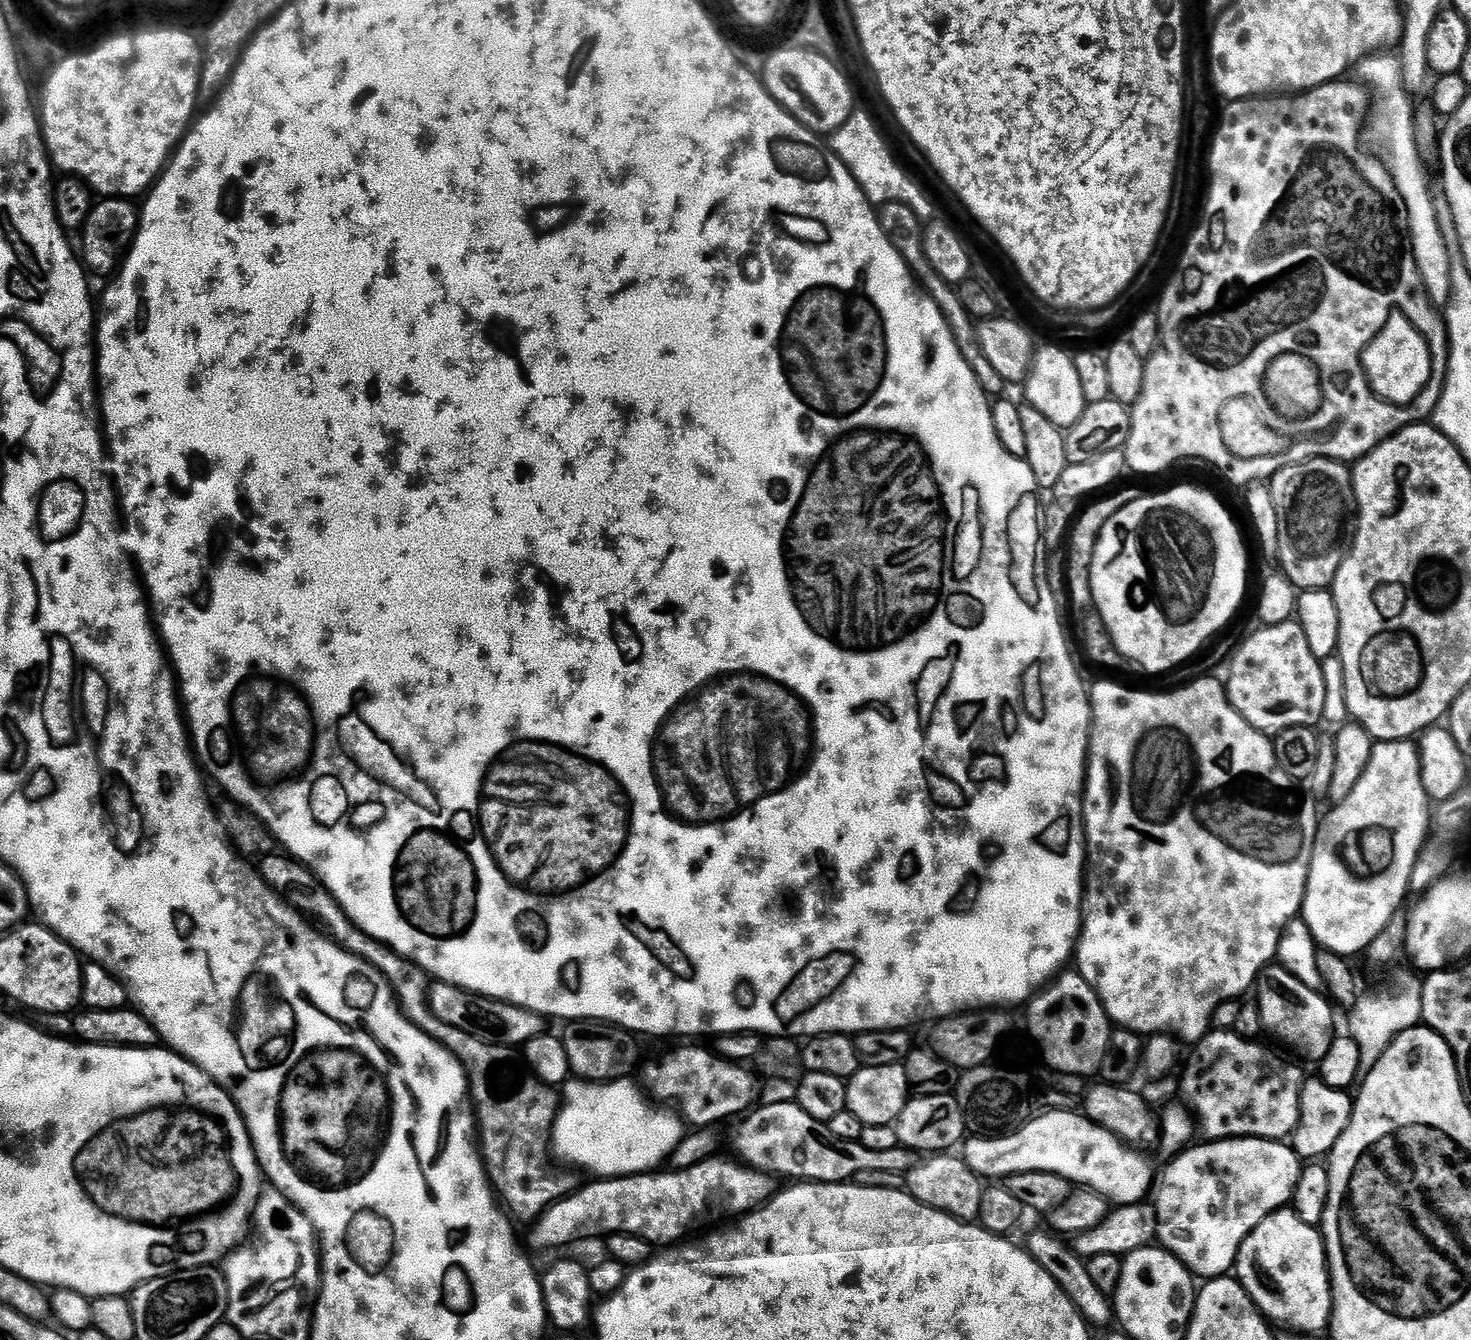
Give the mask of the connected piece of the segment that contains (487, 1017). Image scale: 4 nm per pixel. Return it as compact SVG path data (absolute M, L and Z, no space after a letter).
M433 983L428 989L428 1005L439 1020L446 1026L454 1026L458 1030L466 1030L476 1040L487 1044L502 1044L509 1050L519 1049L530 1038L545 1035L545 1017L536 1012L526 1010L517 1004L505 1000L492 1000L488 996L480 996L476 992L467 992L453 984Z

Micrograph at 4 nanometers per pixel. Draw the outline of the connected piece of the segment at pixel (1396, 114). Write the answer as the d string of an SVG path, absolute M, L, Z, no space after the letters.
M1376 54L1365 59L1362 64L1364 76L1368 79L1370 89L1370 111L1366 117L1366 140L1374 149L1380 163L1386 166L1390 178L1394 178L1394 186L1398 186L1398 194L1402 194L1402 202L1408 211L1408 235L1412 238L1414 258L1418 262L1420 277L1428 299L1437 306L1447 305L1452 283L1453 253L1448 253L1448 240L1444 237L1442 221L1436 213L1434 191L1428 185L1428 172L1424 169L1422 150L1416 141L1416 114L1412 108L1413 97L1404 88L1401 64L1395 55Z

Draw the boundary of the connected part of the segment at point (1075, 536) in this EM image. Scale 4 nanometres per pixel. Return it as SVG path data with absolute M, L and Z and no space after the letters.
M1124 488L1121 492L1116 491L1109 491L1107 494L1093 499L1089 503L1093 504L1084 513L1081 514L1080 512L1075 517L1074 523L1066 536L1066 549L1068 548L1068 560L1066 559L1068 603L1070 605L1070 613L1072 612L1072 624L1076 627L1076 636L1080 639L1081 650L1094 663L1101 664L1104 668L1125 667L1126 661L1124 655L1118 650L1118 646L1114 646L1114 642L1110 638L1110 630L1106 630L1106 622L1102 622L1102 614L1094 602L1094 590L1092 589L1094 550L1098 546L1098 538L1102 534L1106 522L1110 522L1110 518L1114 518L1114 514L1118 514L1118 510L1122 510L1130 502L1134 502L1142 495L1141 489L1136 488Z

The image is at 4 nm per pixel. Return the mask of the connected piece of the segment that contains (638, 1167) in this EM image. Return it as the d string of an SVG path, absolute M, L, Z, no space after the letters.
M579 1078L569 1079L563 1085L560 1111L556 1114L556 1123L552 1129L550 1148L555 1159L557 1156L564 1164L585 1168L586 1171L593 1172L593 1177L596 1178L638 1176L659 1169L661 1167L659 1164L663 1160L665 1163L671 1157L673 1150L684 1139L686 1124L679 1115L673 1114L663 1107L653 1106L649 1097L637 1085L636 1089L631 1084L632 1082L628 1078L607 1082L589 1082Z

